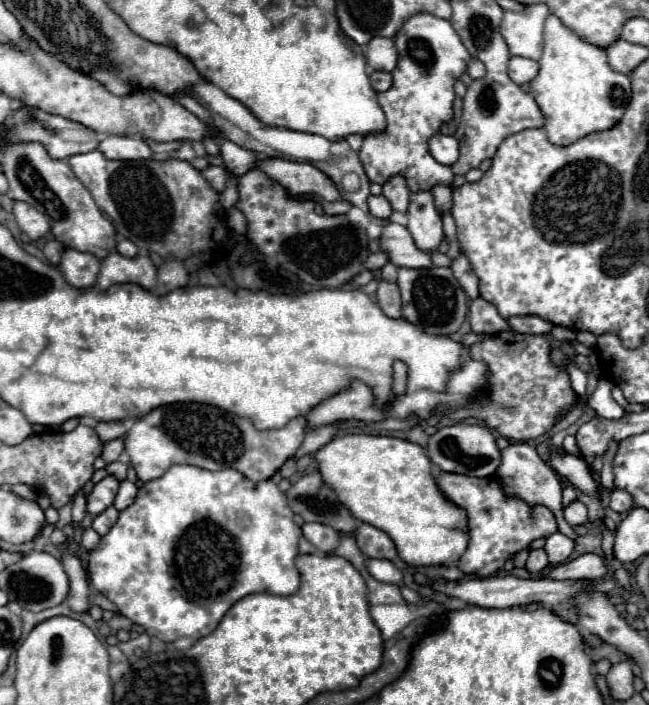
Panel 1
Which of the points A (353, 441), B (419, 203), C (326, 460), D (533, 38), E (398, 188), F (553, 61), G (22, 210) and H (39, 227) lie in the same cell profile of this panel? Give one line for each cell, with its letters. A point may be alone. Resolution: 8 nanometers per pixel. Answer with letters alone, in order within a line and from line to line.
A C
B
D
E
F
G H

